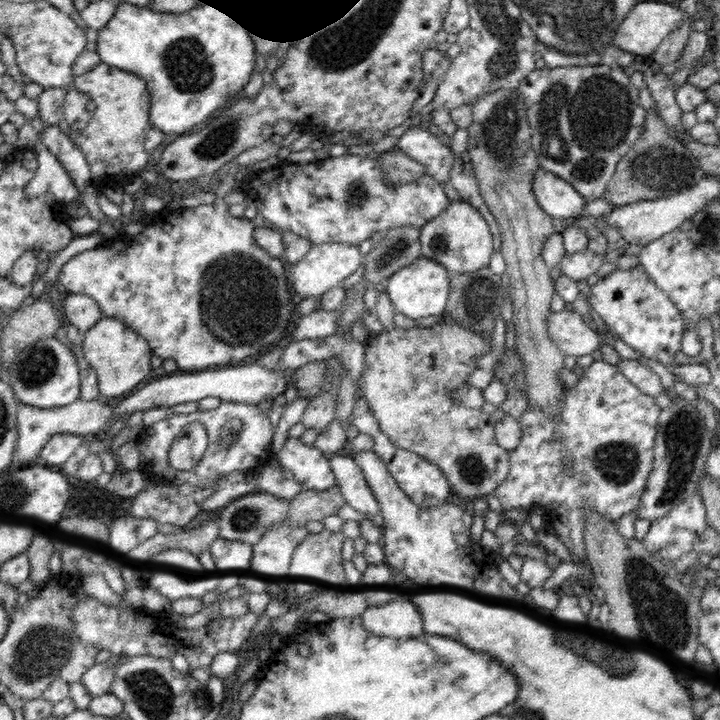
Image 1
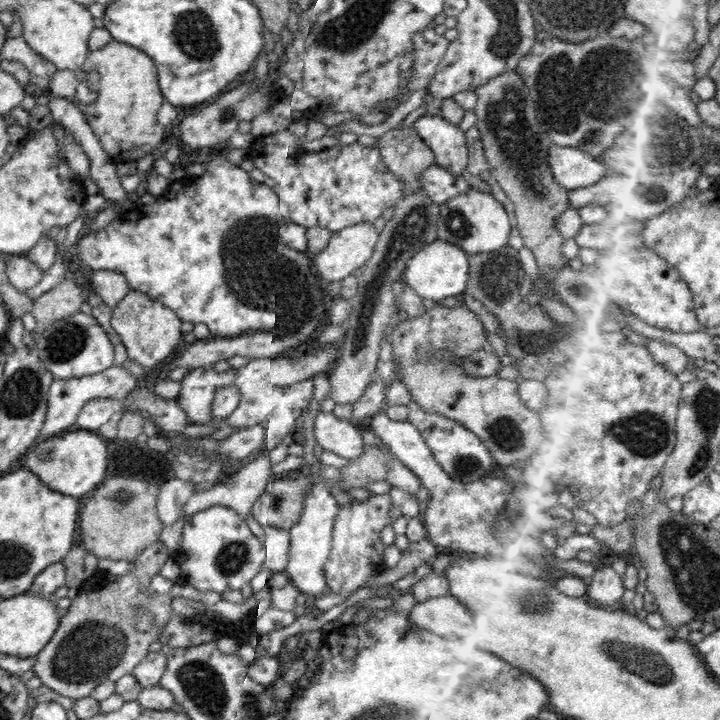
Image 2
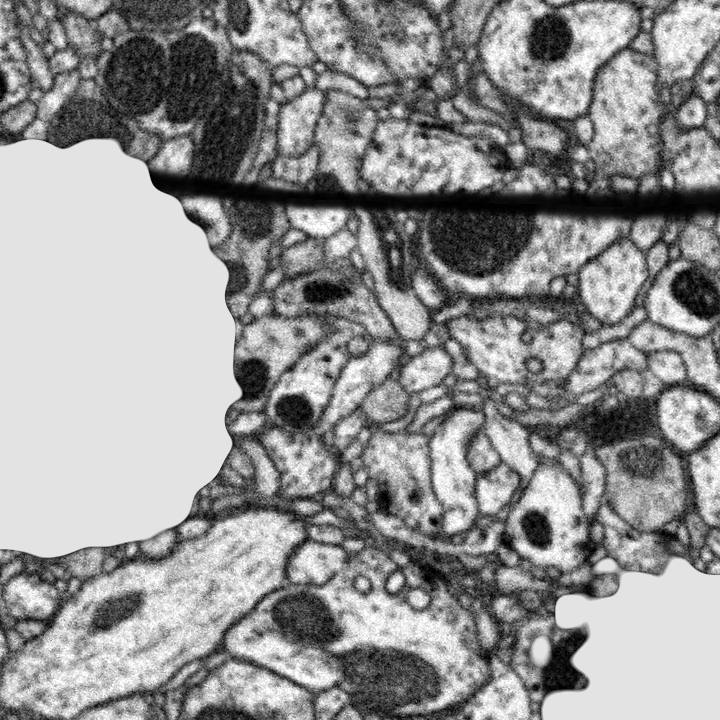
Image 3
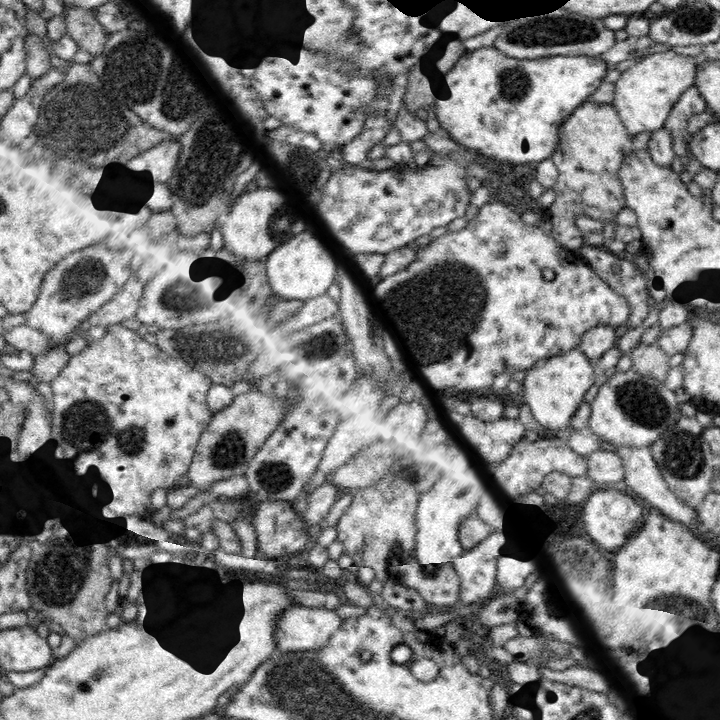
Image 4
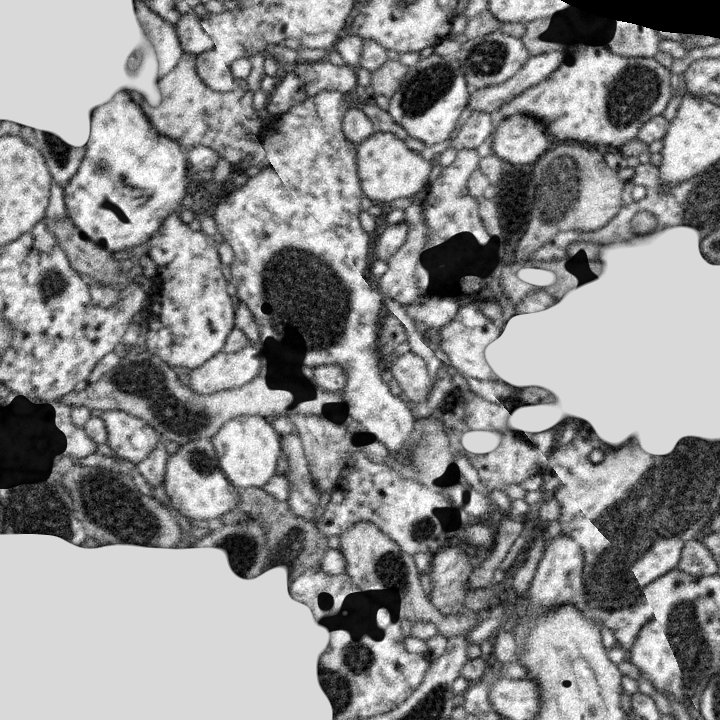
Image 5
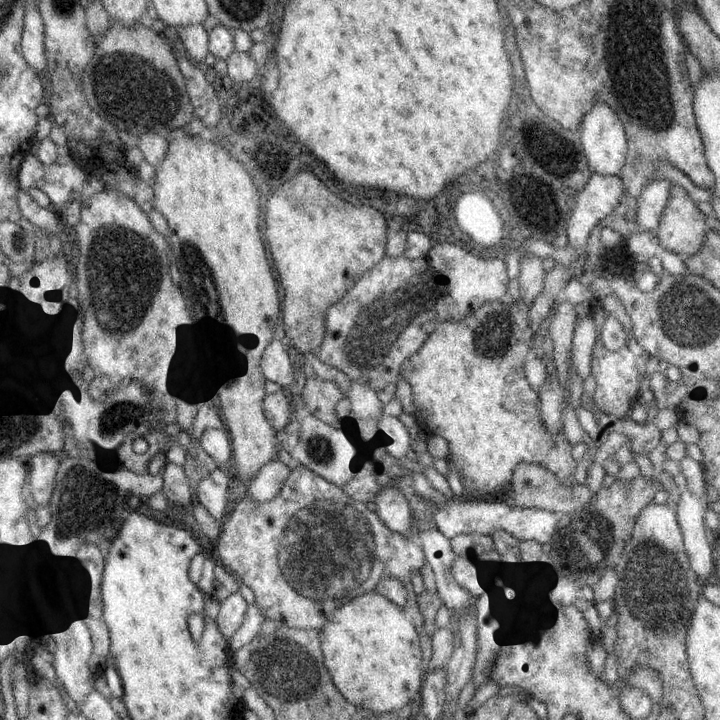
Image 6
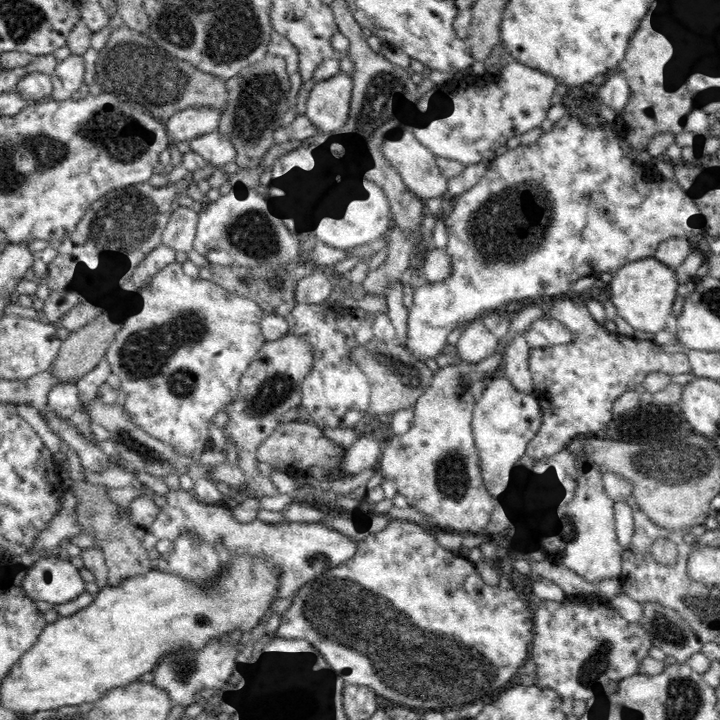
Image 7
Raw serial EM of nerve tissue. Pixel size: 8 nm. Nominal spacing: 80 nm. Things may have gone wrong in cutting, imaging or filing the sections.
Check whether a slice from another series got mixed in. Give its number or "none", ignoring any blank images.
6

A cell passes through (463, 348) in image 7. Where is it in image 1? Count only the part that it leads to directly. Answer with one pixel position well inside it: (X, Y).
(311, 468)

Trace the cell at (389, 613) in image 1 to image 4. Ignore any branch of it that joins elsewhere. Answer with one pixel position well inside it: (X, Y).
(301, 628)

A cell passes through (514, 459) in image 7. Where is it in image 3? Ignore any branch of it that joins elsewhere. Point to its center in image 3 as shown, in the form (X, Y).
(453, 480)

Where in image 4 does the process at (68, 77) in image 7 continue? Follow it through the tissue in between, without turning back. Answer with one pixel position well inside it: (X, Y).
(20, 122)

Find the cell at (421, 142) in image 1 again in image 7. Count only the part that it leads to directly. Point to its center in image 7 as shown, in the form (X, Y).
(329, 107)

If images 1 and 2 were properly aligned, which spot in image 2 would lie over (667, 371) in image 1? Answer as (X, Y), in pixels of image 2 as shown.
(686, 344)

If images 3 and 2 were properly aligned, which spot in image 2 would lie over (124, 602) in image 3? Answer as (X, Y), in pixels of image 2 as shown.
(637, 657)

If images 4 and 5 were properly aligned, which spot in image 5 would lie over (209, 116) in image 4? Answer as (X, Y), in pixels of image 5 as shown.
(79, 508)

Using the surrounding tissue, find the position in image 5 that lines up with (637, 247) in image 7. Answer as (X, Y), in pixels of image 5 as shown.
(343, 162)

